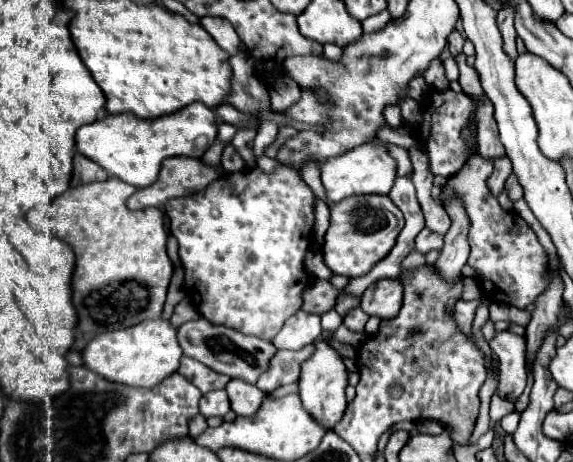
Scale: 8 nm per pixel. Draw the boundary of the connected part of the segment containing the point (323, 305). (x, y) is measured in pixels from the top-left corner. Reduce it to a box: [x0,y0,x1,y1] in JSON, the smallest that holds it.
[301,280,339,314]

